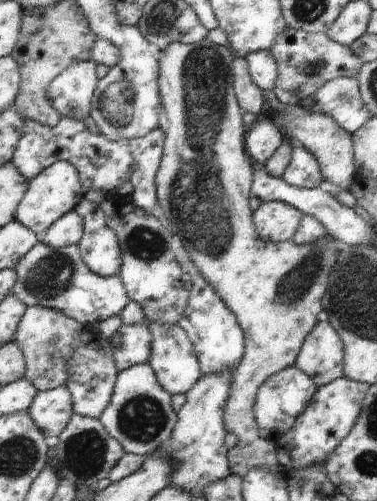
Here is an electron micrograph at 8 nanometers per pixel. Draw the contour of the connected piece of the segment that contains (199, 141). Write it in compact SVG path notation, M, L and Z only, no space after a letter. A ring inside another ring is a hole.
M207 37L197 41L196 43L182 43L179 41L171 41L166 47L159 50L159 99L162 100L163 110L166 112L166 119L168 119L169 127L164 134L163 152L160 160L160 165L156 174L155 186L157 191L157 201L162 205L164 211L163 219L176 234L181 247L187 252L193 265L199 269L201 276L214 288L223 302L228 306L228 309L236 316L238 325L242 328L245 341L245 352L242 356L241 362L233 373L231 379L231 393L228 396L227 404L223 411L223 424L228 434L234 434L239 437L239 442L228 450L227 460L229 463L229 470L231 475L238 476L242 479L250 470L267 470L271 474L284 473L276 455L276 443L273 440L266 440L260 437L258 431L258 424L253 414L254 400L257 394L257 389L275 373L288 366L294 366L296 358L300 353L302 344L306 336L312 331L312 328L318 323L318 313L322 311L323 305L321 299L325 294L327 288L327 279L331 272L331 267L335 264L335 257L341 251L329 247L327 241L332 239L328 233L321 240L315 241L312 244L303 246L296 245L292 240L283 242L268 243L257 237L255 225L252 222L253 211L248 204L248 199L252 196L251 185L253 184L253 169L251 168L252 161L247 155L245 148L245 132L244 123L242 122L243 111L236 99L233 85L232 85L232 66L233 55L226 43L215 42L209 40Z

